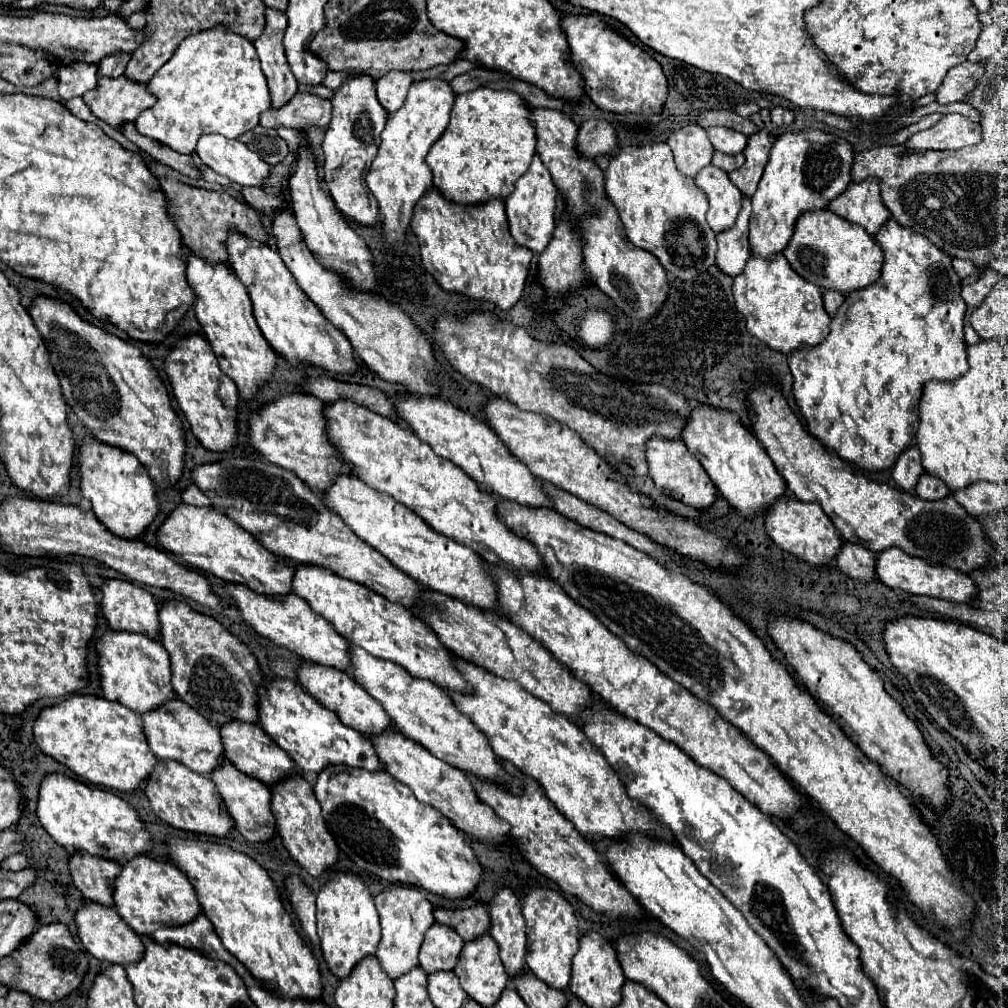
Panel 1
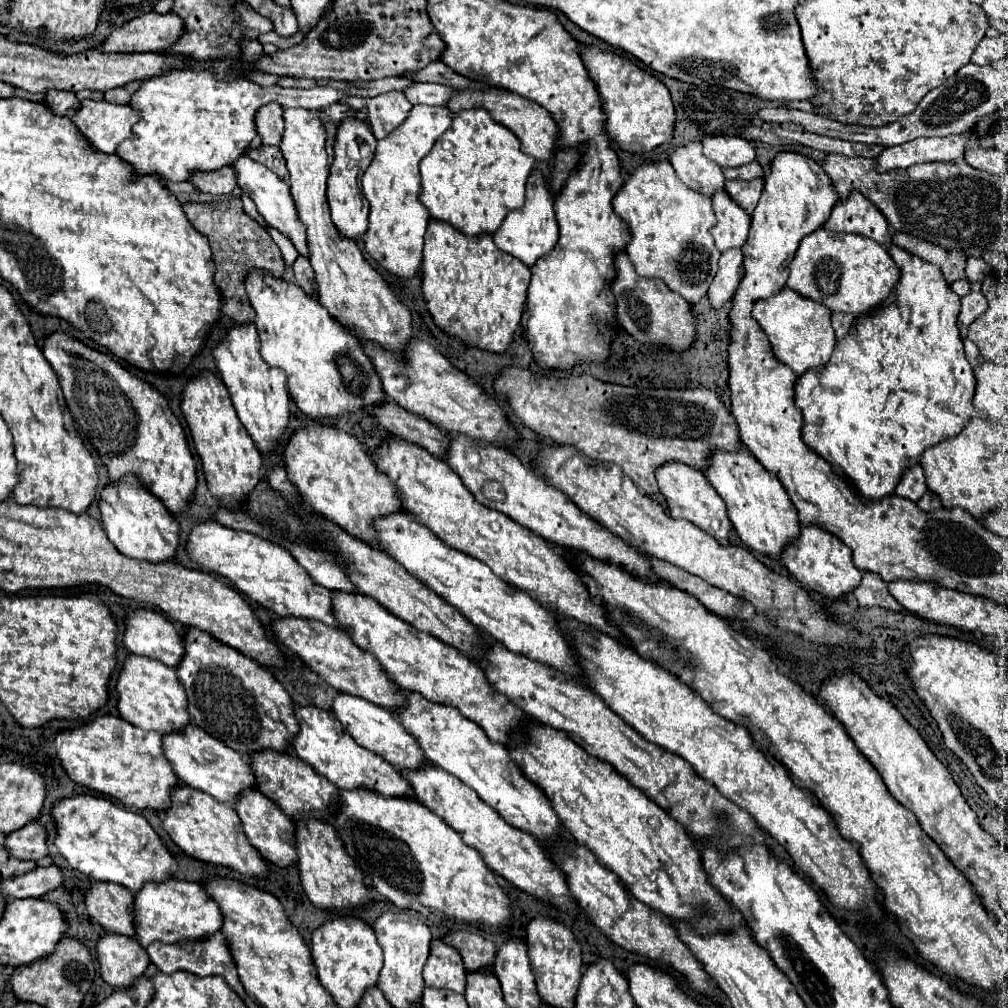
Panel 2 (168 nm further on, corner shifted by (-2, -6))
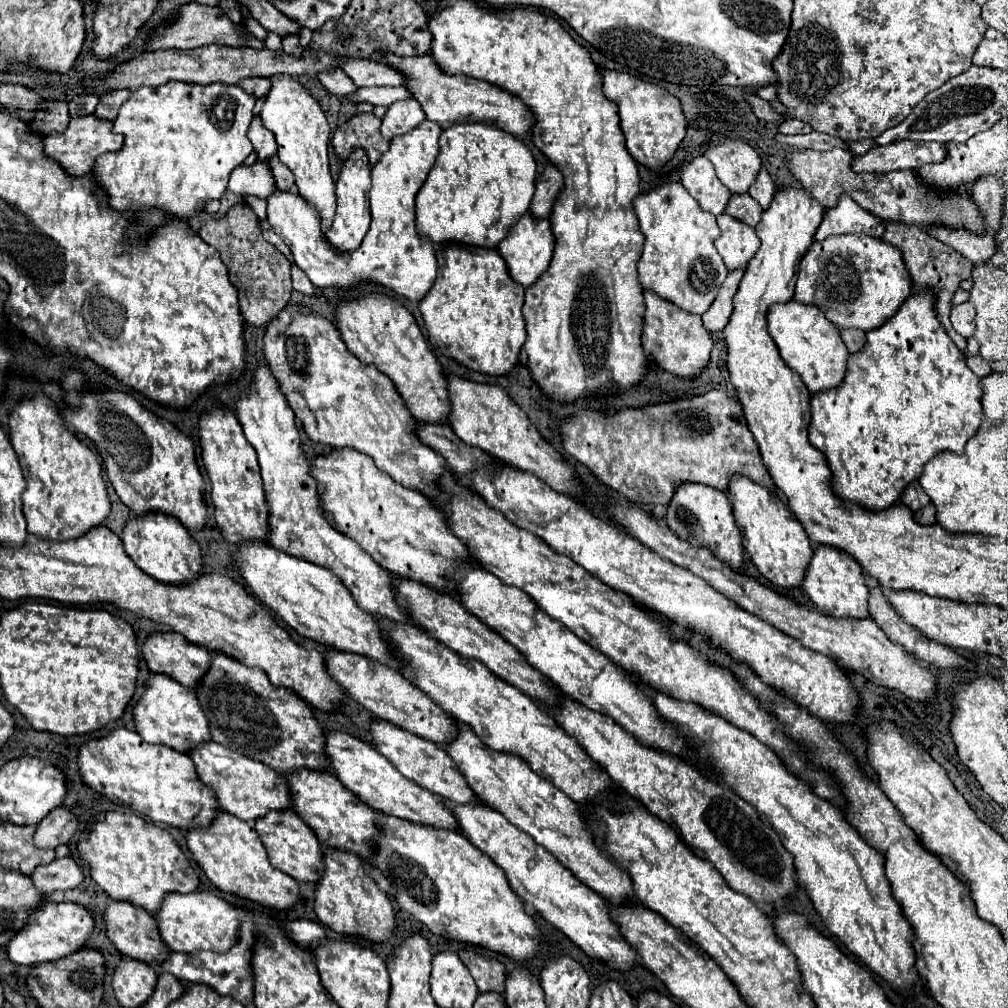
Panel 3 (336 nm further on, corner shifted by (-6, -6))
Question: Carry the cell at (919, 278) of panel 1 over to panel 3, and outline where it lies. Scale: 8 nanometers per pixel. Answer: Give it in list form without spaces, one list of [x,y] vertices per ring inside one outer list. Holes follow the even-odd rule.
[[[927,290],[909,296],[895,316],[867,332],[865,348],[849,356],[843,384],[811,398],[809,442],[829,462],[833,476],[831,488],[841,500],[875,512],[897,504],[903,488],[921,476],[927,460],[943,450],[961,452],[985,418],[981,408],[981,380],[967,368],[963,354],[947,336],[945,328],[941,328],[933,306],[935,296]]]

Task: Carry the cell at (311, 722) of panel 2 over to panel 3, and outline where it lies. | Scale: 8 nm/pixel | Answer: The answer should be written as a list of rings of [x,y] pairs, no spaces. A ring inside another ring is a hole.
[[[333,732],[333,734],[327,734],[325,752],[331,762],[331,772],[337,776],[337,780],[345,788],[349,788],[355,796],[359,796],[359,800],[369,804],[371,808],[375,808],[383,814],[389,814],[389,816],[397,816],[401,820],[415,822],[415,824],[433,826],[437,830],[459,832],[457,818],[455,818],[453,810],[443,802],[443,798],[439,798],[437,794],[431,794],[429,790],[421,788],[419,784],[415,784],[409,778],[405,778],[403,774],[399,774],[399,770],[395,770],[391,766],[391,762],[387,762],[369,744],[357,740],[349,734]]]

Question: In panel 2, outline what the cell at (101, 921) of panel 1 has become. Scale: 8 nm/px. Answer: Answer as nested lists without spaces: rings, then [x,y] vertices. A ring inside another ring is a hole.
[[[105,934],[97,940],[97,958],[101,964],[101,976],[115,988],[131,986],[151,964],[143,946],[135,938],[123,934]]]

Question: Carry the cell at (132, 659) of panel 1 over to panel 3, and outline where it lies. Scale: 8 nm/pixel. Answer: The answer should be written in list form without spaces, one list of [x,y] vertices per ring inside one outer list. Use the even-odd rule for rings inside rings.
[[[151,674],[151,680],[147,682],[143,698],[135,706],[133,716],[135,716],[137,732],[149,744],[163,744],[177,752],[187,754],[187,752],[195,750],[199,744],[211,742],[207,716],[203,714],[203,710],[199,706],[195,690],[181,686],[179,682],[171,680],[169,676]]]

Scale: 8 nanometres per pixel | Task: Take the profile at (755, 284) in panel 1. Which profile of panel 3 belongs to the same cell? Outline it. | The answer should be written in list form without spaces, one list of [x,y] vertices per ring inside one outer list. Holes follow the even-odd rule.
[[[791,300],[787,304],[771,306],[767,320],[769,320],[769,334],[775,340],[781,358],[787,362],[791,370],[795,370],[801,376],[801,380],[805,382],[811,394],[817,394],[821,390],[831,390],[843,382],[849,352],[835,324],[831,324],[823,316],[823,312],[819,312],[819,308],[803,306]]]

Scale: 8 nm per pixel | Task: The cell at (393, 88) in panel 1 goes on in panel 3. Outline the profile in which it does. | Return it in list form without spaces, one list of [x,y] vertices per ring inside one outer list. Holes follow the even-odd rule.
[[[413,98],[397,100],[387,108],[387,114],[381,124],[381,134],[385,138],[395,138],[411,132],[425,120],[425,112],[419,108],[419,102]]]

